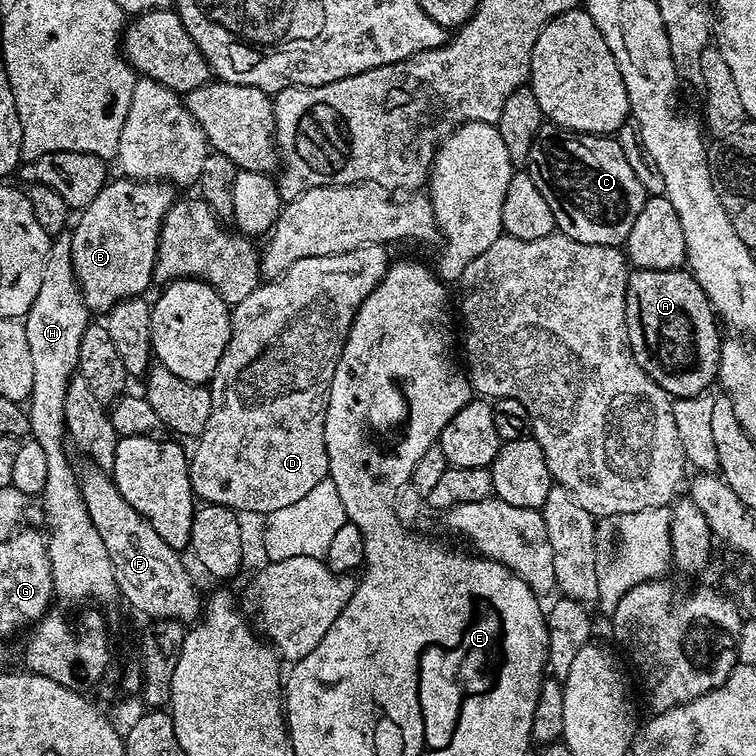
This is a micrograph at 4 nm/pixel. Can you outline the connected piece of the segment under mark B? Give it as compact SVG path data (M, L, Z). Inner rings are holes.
M119 178L113 182L105 183L104 188L79 213L80 221L71 229L72 238L72 265L76 281L80 283L80 293L84 305L89 313L105 314L116 303L132 297L143 297L148 287L153 287L154 266L156 265L156 251L160 227L166 214L174 203L174 196L168 192L152 192L153 185L145 180L129 180Z

